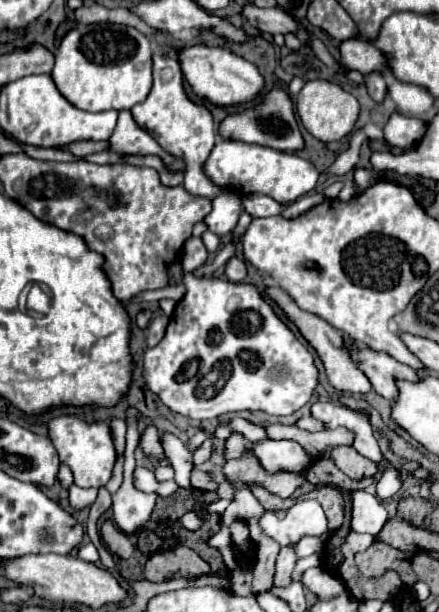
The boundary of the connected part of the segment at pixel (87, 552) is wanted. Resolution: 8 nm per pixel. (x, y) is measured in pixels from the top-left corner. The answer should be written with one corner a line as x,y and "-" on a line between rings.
84,543
84,545
80,545
78,557
80,557
82,561
90,561
90,563
98,563
98,561
100,561
100,555
98,555
98,549
94,547
94,543

